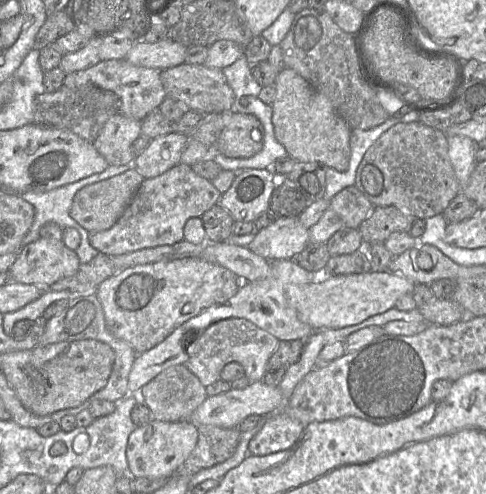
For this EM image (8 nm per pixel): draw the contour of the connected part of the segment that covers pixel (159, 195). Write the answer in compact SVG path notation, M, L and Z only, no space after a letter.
M179 163L157 177L145 179L122 216L110 229L90 233L90 244L99 253L107 256L118 256L146 248L173 245L184 240L186 221L192 217L201 217L203 213L219 203L221 195L222 193L210 180L196 174L191 166Z

